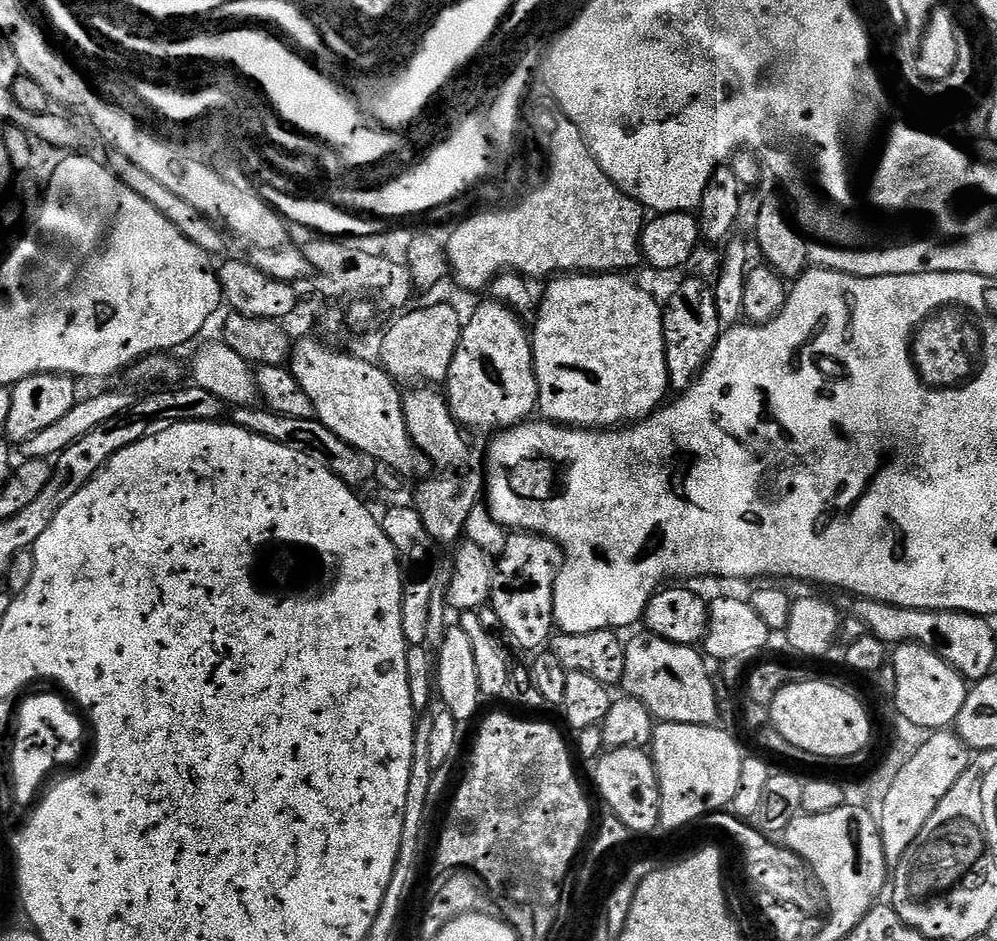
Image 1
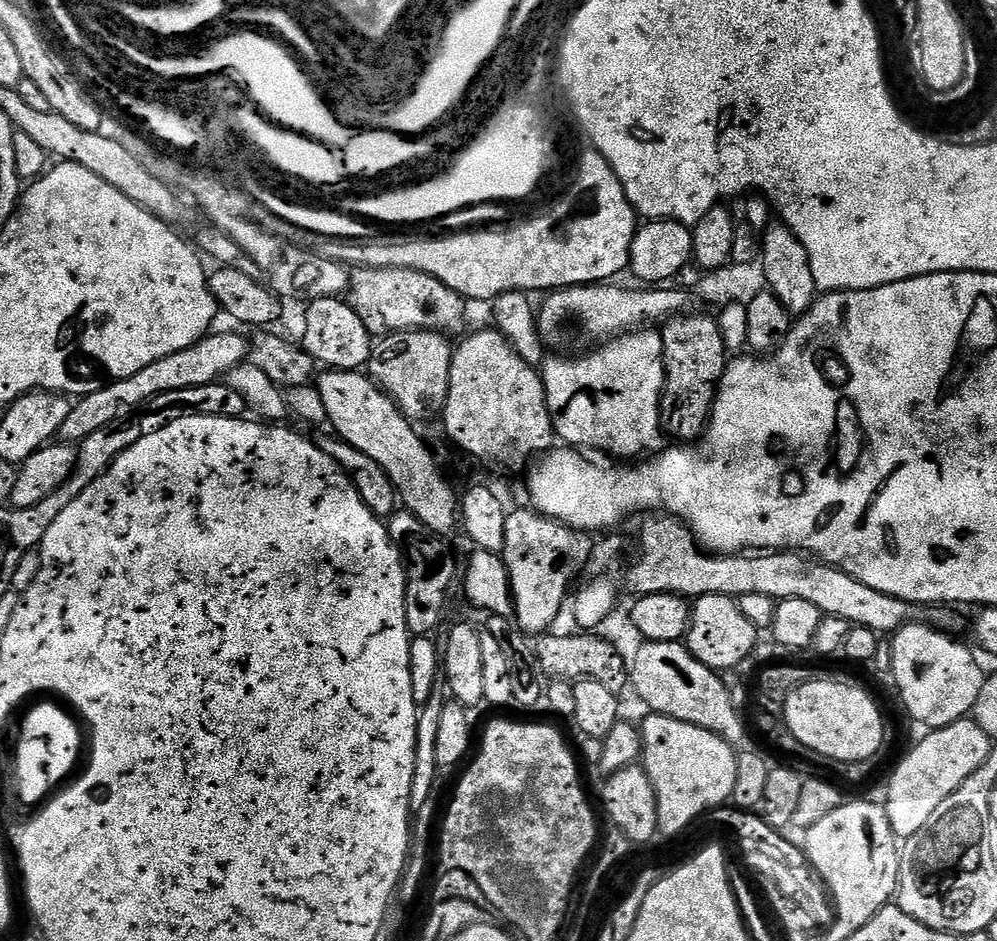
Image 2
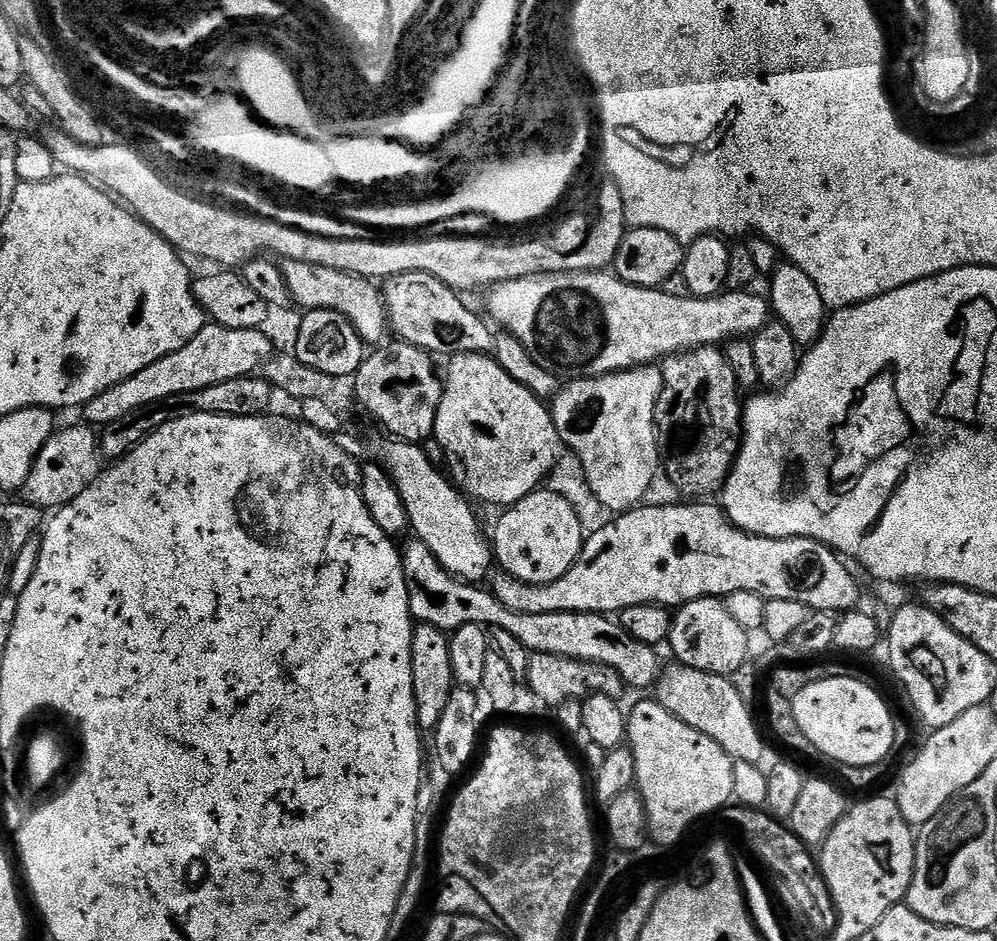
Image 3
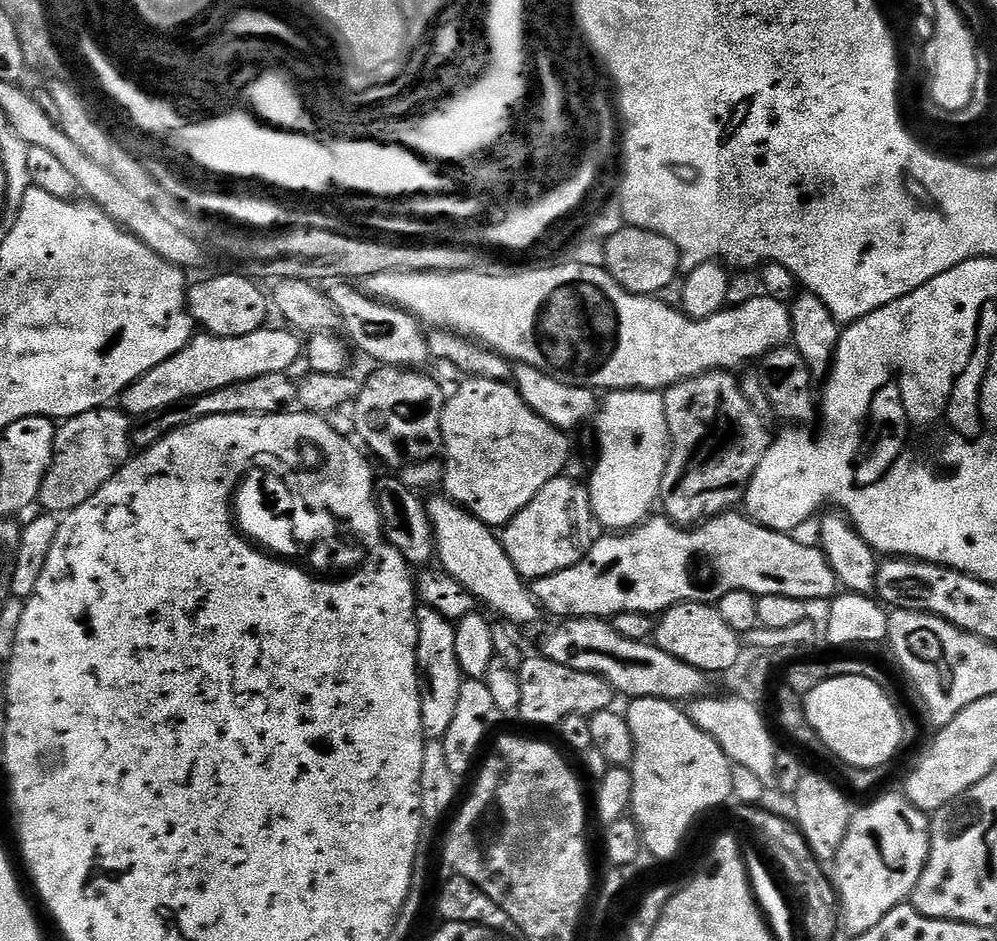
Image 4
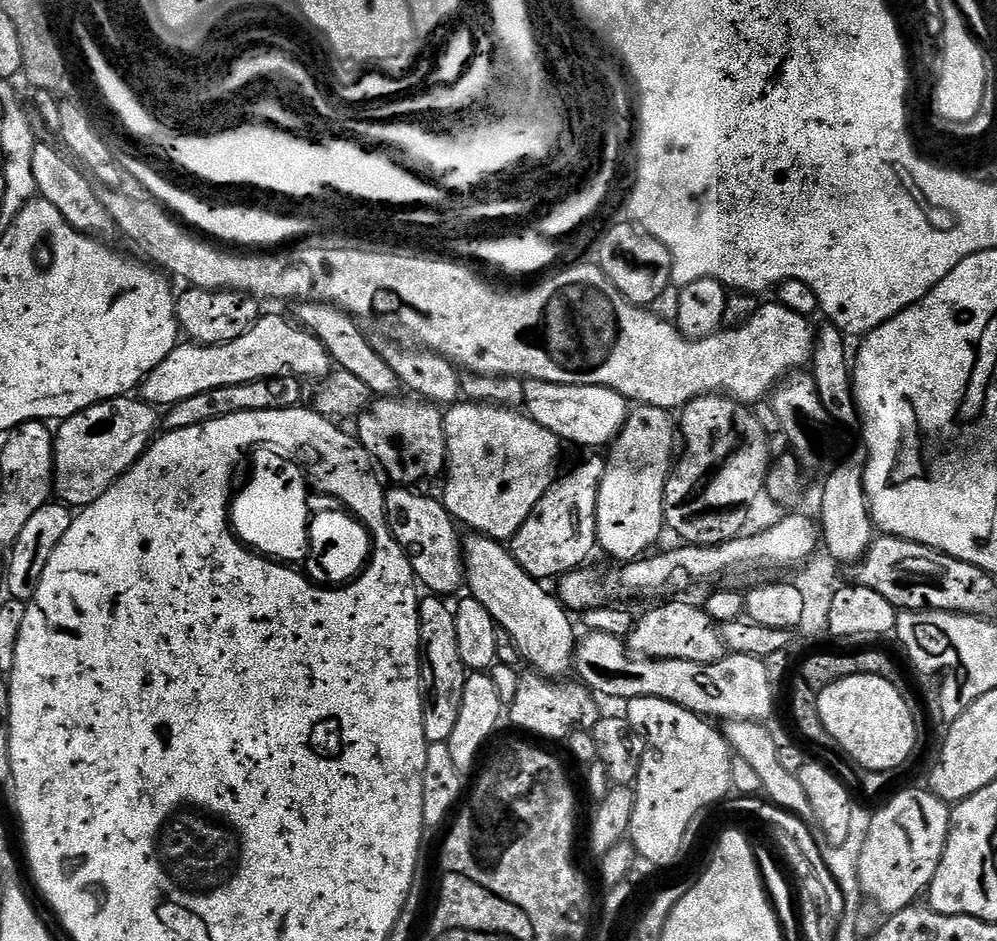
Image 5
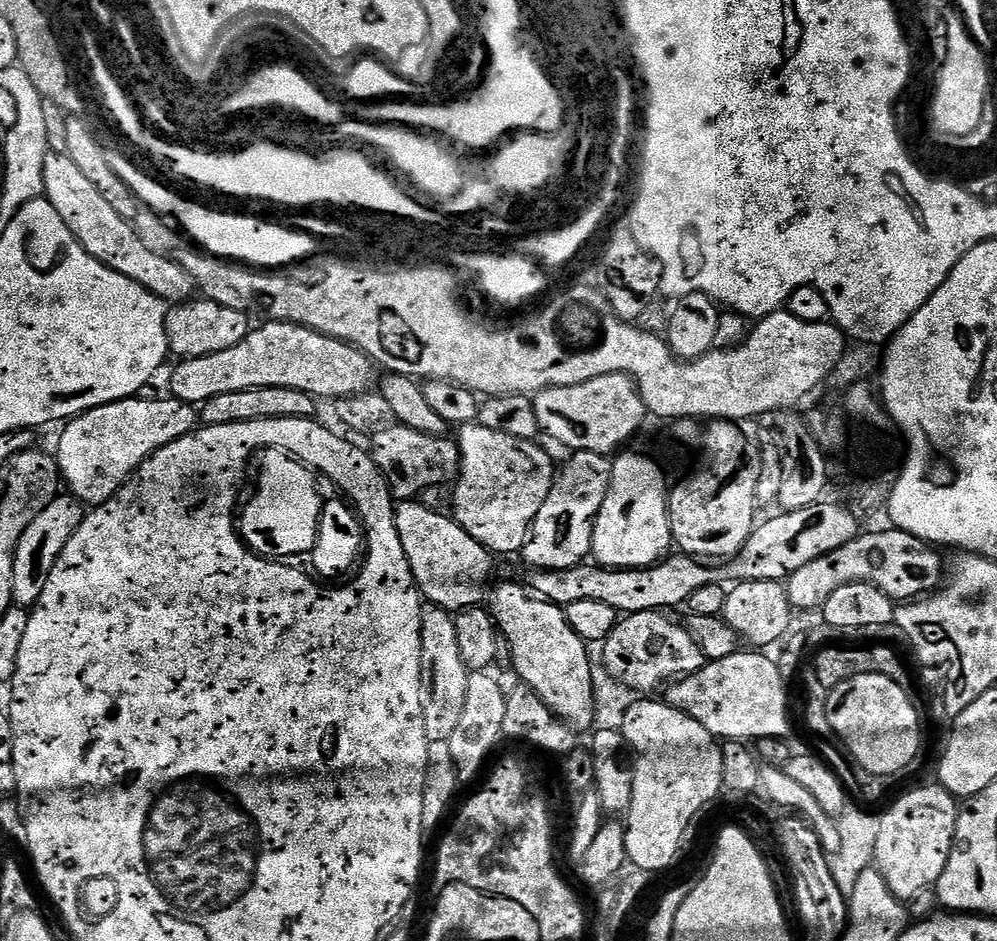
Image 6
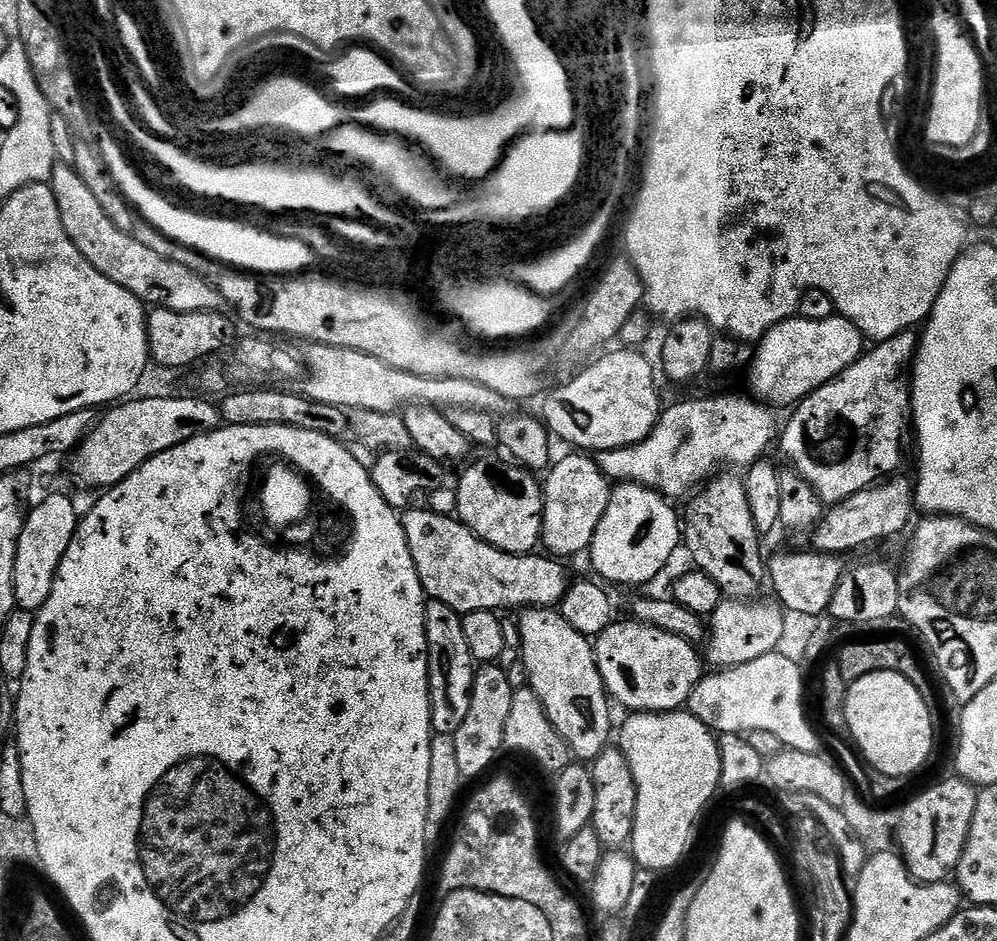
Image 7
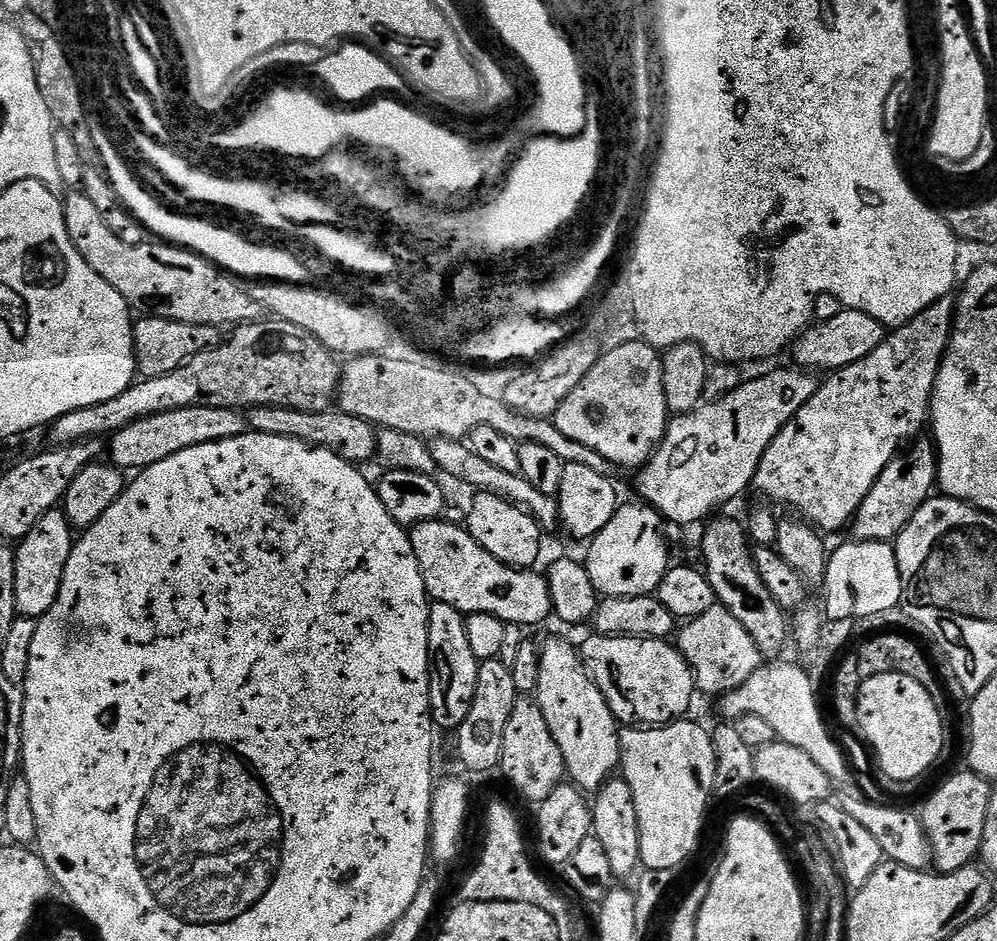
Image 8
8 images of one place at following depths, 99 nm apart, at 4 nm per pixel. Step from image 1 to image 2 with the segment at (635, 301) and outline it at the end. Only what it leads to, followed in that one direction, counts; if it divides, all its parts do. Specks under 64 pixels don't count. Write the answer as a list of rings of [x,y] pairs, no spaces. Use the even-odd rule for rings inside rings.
[[[633,330],[575,358],[556,354],[545,359],[542,375],[548,413],[552,419],[553,433],[559,439],[561,436],[565,445],[589,453],[632,456],[628,458],[644,458],[655,453],[652,451],[659,446],[660,432],[662,433],[660,397],[664,394],[664,337],[659,331],[648,331]]]

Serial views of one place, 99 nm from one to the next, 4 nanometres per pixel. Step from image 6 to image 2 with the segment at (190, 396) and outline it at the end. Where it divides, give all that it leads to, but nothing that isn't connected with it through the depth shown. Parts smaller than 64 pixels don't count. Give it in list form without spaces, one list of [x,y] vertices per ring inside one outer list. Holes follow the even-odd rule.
[[[220,332],[217,336],[209,334],[194,346],[162,358],[130,378],[105,383],[102,390],[94,390],[94,394],[86,394],[73,403],[70,418],[66,418],[60,427],[59,439],[66,444],[79,445],[80,441],[90,438],[90,434],[102,430],[102,426],[110,426],[110,422],[155,396],[223,381],[232,369],[248,360],[248,345],[249,341],[243,340],[236,332]]]

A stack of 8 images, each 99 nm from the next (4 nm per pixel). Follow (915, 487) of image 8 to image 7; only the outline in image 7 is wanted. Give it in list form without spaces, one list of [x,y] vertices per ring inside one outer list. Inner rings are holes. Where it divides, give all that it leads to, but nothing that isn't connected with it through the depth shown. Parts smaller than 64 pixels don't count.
[[[896,479],[877,483],[867,492],[859,492],[841,504],[831,505],[811,533],[811,547],[817,552],[845,554],[855,548],[864,548],[867,544],[876,544],[879,540],[888,540],[898,535],[914,513],[914,484],[911,479]]]

